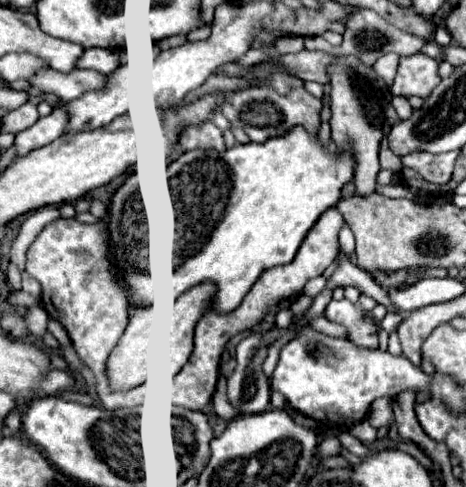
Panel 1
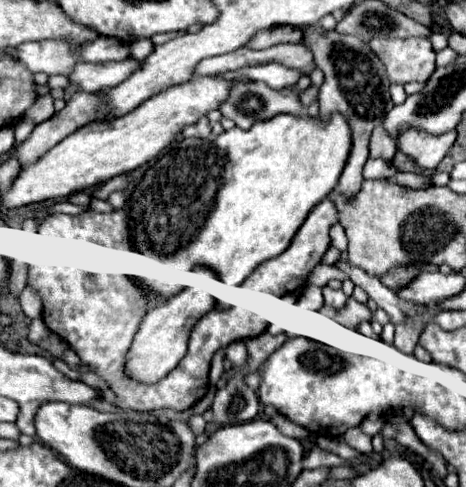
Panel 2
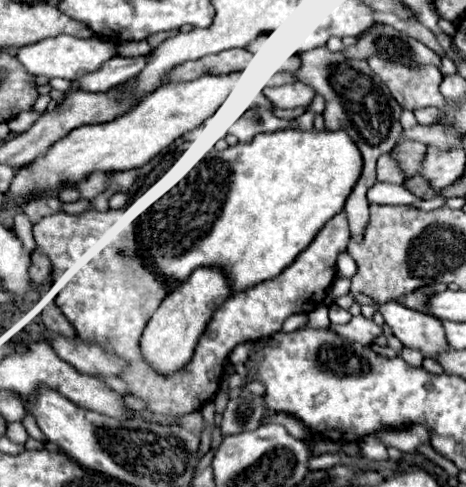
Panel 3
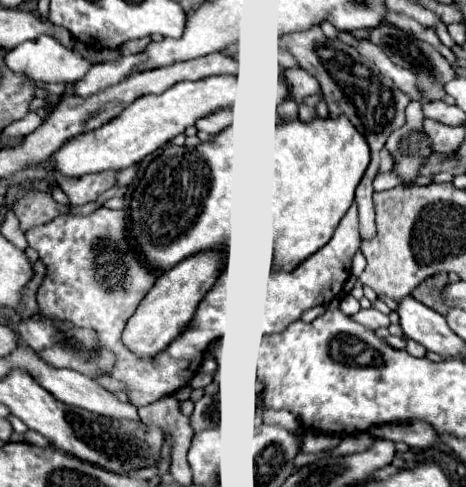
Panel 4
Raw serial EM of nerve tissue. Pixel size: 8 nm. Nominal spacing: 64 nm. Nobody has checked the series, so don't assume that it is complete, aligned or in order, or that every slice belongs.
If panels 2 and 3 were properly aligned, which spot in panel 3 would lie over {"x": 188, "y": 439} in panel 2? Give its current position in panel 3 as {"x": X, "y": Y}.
{"x": 201, "y": 446}

